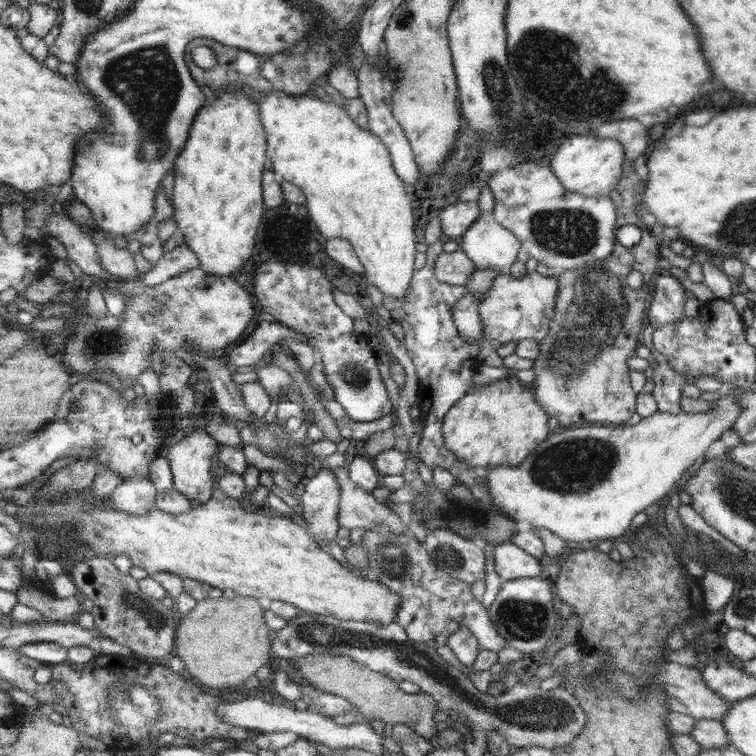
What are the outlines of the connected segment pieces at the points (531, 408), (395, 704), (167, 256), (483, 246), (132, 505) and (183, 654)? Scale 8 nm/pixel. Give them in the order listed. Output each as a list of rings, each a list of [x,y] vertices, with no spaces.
[[[503,377],[467,393],[445,416],[445,446],[471,466],[517,466],[539,442],[547,438],[545,411],[513,377]]]
[[[311,654],[299,659],[290,659],[289,662],[309,684],[351,701],[366,720],[375,722],[377,719],[383,719],[391,725],[405,724],[429,741],[437,737],[439,722],[435,722],[435,711],[439,712],[440,706],[430,694],[422,691],[408,693],[399,687],[394,678],[374,671],[371,667],[347,656]]]
[[[181,240],[173,250],[166,251],[157,265],[142,276],[142,283],[148,288],[157,288],[161,284],[199,267],[199,257]]]
[[[482,211],[475,224],[462,236],[461,248],[473,259],[478,271],[508,273],[521,243],[495,220],[493,211]]]
[[[135,476],[123,481],[113,491],[111,503],[129,514],[145,514],[156,508],[157,488],[147,476]]]
[[[235,595],[233,599],[208,598],[198,601],[197,606],[181,619],[175,654],[181,658],[185,672],[203,687],[217,689],[235,689],[247,678],[257,674],[259,668],[267,664],[272,652],[273,630],[265,621],[265,609],[259,604],[257,597]]]

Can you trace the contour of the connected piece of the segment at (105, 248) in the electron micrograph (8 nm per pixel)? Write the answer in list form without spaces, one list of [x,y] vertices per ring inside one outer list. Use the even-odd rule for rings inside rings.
[[[93,232],[93,241],[97,243],[99,259],[103,267],[111,274],[122,279],[132,279],[140,276],[137,268],[137,258],[127,249],[118,248],[113,237],[102,232]]]

